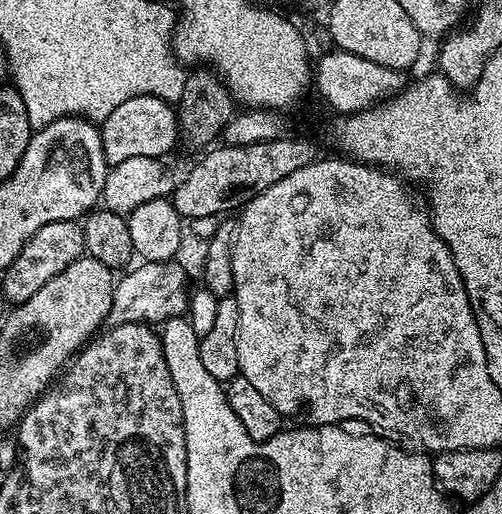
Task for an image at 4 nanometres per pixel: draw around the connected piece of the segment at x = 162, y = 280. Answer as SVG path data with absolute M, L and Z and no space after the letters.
M172 260L140 262L128 270L133 272L125 271L125 276L115 281L107 323L160 326L165 320L185 315L189 308L190 287L184 268L178 263Z

